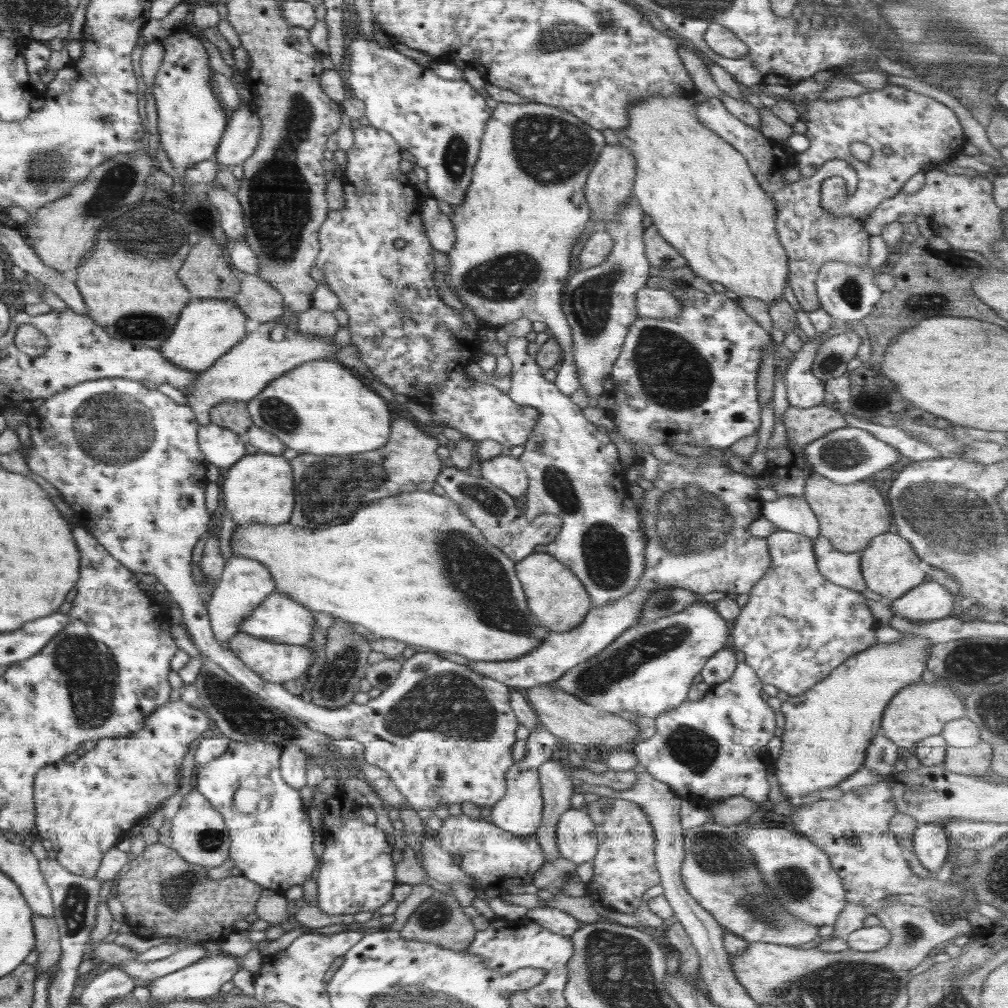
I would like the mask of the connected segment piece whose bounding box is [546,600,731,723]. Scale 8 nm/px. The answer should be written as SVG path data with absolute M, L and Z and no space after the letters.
M701 600L672 616L634 624L596 656L573 666L560 679L547 683L546 686L564 694L572 694L574 698L586 702L601 713L612 714L624 720L641 719L653 723L660 715L676 709L688 699L692 680L696 674L700 674L706 661L726 646L730 627L731 623L724 620L711 604Z

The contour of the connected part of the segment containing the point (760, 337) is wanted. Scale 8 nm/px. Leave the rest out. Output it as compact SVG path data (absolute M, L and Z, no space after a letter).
M690 284L686 288L670 291L680 302L681 311L676 318L637 317L628 327L622 349L612 365L609 378L613 382L614 415L618 430L608 432L617 446L621 465L629 468L638 462L632 443L646 452L657 444L674 445L675 442L700 446L716 454L727 451L737 440L756 434L761 425L761 404L758 400L757 378L763 361L763 352L773 346L772 338L739 303L724 293L707 294Z

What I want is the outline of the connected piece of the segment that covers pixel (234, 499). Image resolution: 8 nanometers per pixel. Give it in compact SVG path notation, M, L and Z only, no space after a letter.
M262 452L244 455L228 468L221 494L221 509L238 525L288 523L295 503L291 464L283 455Z

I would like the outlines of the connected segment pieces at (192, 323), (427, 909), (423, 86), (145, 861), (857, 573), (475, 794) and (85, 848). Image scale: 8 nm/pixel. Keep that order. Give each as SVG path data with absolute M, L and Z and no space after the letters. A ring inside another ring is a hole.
M194 298L179 317L178 326L173 330L176 334L168 338L159 352L180 368L201 372L210 369L220 357L230 353L232 348L245 338L248 334L245 326L248 323L247 316L234 303L234 300Z
M434 890L430 898L426 898L417 906L407 923L399 930L399 935L406 940L433 942L450 950L462 951L467 950L477 932L470 916L462 912L458 900L453 895Z
M358 31L358 34L359 37L356 37L356 39L354 39L354 41L352 41L348 47L350 49L350 59L348 59L350 61L350 76L348 76L348 84L350 88L349 95L351 97L359 98L362 102L364 102L365 116L368 118L368 122L370 122L374 128L391 134L392 138L398 143L398 146L401 148L402 152L408 150L412 156L419 157L419 163L427 172L427 186L430 189L430 192L432 192L432 198L436 199L437 201L444 201L448 204L451 204L452 209L454 209L454 207L458 207L458 204L464 201L464 196L468 190L468 186L470 186L473 168L479 155L481 138L484 134L485 126L487 125L488 119L491 117L493 109L486 106L485 98L474 91L475 88L468 83L468 80L442 79L438 77L436 73L434 73L431 66L424 67L423 65L416 63L416 61L412 60L411 58L398 53L398 51L394 49L393 45L391 47L380 47L380 45L378 45L374 39L364 39L360 31Z
M160 842L145 845L145 849L135 859L128 862L127 868L118 877L118 894L116 897L122 902L126 911L125 923L131 932L144 938L183 937L193 942L210 942L225 940L236 929L234 922L243 920L248 914L255 912L255 906L264 888L256 882L248 880L244 875L228 876L222 880L212 880L207 877L207 867L188 862L172 847ZM212 918L210 924L198 926L196 922L206 922Z
M825 536L814 540L814 554L819 573L832 584L861 592L866 583L861 573L861 553L845 553L836 550Z
M106 378L84 382L36 404L27 418L32 447L26 449L21 445L20 448L28 470L42 476L58 490L74 510L78 524L95 535L124 566L137 574L152 574L165 586L166 594L182 609L182 626L199 653L215 662L249 693L289 717L298 718L310 731L327 734L332 740L351 738L360 742L364 746L366 763L385 770L415 811L435 810L444 804L461 805L462 802L492 808L507 789L505 774L515 764L511 752L517 742L515 732L519 726L510 706L509 687L504 683L472 672L466 665L457 664L438 653L416 652L411 658L401 659L403 667L396 681L378 698L364 705L351 703L346 707L328 709L290 694L280 683L266 682L215 639L190 572L192 548L210 522L207 504L204 504L206 455L199 449L198 423L190 406L176 403L158 389L148 389L141 382L126 378Z
M182 700L167 702L156 710L139 733L128 737L104 738L96 741L96 748L67 764L58 761L44 766L35 777L34 793L39 811L36 833L43 843L57 846L57 861L72 874L92 878L100 866L102 857L116 846L121 836L127 836L132 828L152 815L160 804L178 792L178 778L182 770L182 756L188 752L190 742L208 730L210 718Z

